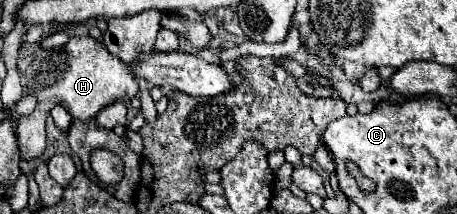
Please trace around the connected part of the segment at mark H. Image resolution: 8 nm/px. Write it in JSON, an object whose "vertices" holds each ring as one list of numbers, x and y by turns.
{"vertices":[[73,35,65,45,45,49,33,59,31,67,27,69,27,91,37,97,37,107,33,109,31,115,21,117,17,133,23,157,33,159,39,157,45,149,43,119,49,117,55,105,65,107,65,111,75,121,89,121,103,107,115,101,129,103,137,95,139,83,131,75,131,71,127,71,127,65,119,57,111,55,101,41,89,35]]}

